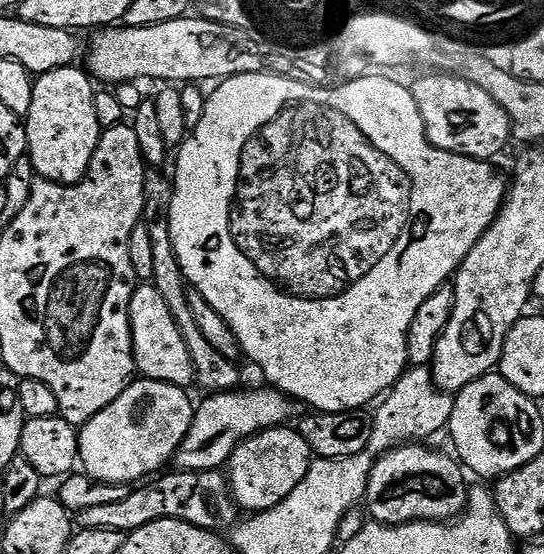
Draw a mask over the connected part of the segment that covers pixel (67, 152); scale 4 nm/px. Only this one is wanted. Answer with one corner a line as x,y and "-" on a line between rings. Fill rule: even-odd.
79,66
59,67
39,76
34,82
34,101
30,101
30,113
26,116
28,133
27,156
32,160
32,168
37,176
49,179
51,183
78,183
88,171
90,161
94,157
94,149
98,145
102,128
98,121
98,113
94,113
94,101
97,88
87,70

